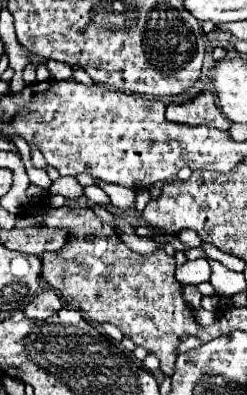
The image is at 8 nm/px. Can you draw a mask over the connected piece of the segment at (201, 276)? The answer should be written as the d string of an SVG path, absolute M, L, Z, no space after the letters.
M198 258L198 260L186 262L182 268L176 268L176 280L182 280L182 284L208 282L210 274L212 274L212 268L206 258Z

